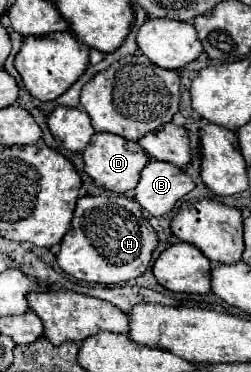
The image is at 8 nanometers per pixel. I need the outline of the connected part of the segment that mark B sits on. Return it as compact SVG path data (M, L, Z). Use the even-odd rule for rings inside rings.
M150 160L136 186L136 202L152 216L166 216L174 204L194 188L190 176L170 162Z

